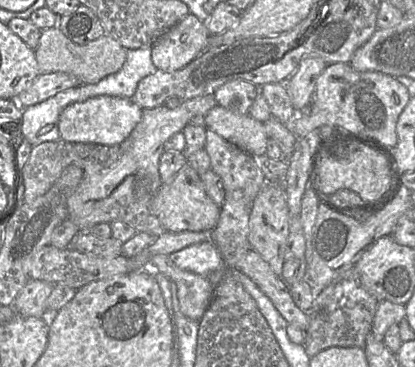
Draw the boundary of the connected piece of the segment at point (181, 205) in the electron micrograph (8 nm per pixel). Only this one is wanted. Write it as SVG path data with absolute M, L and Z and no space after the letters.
M186 163L170 182L162 183L151 202L151 211L169 232L211 232L217 225L221 207L207 195L200 175Z

